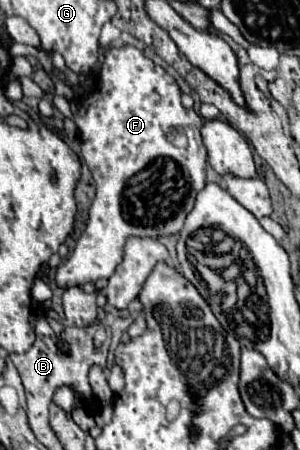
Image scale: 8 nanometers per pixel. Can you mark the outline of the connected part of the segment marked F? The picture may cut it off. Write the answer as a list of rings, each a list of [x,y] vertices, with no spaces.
[[[111,47],[99,71],[99,91],[81,113],[73,115],[81,137],[81,155],[95,179],[97,195],[89,209],[89,219],[79,237],[73,255],[59,265],[57,287],[81,287],[89,281],[107,279],[121,261],[127,237],[165,237],[177,235],[187,213],[193,209],[195,195],[205,185],[207,149],[201,139],[203,117],[195,109],[181,105],[181,89],[177,81],[135,47]]]

